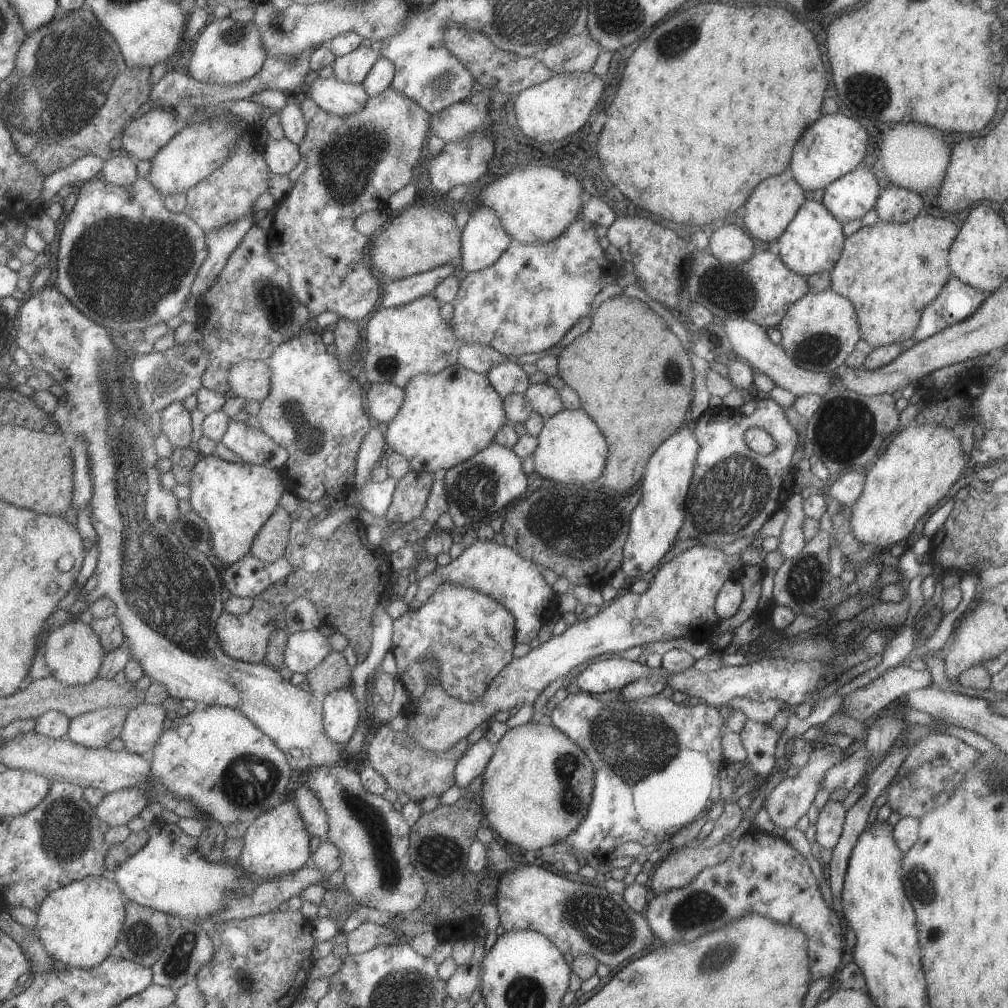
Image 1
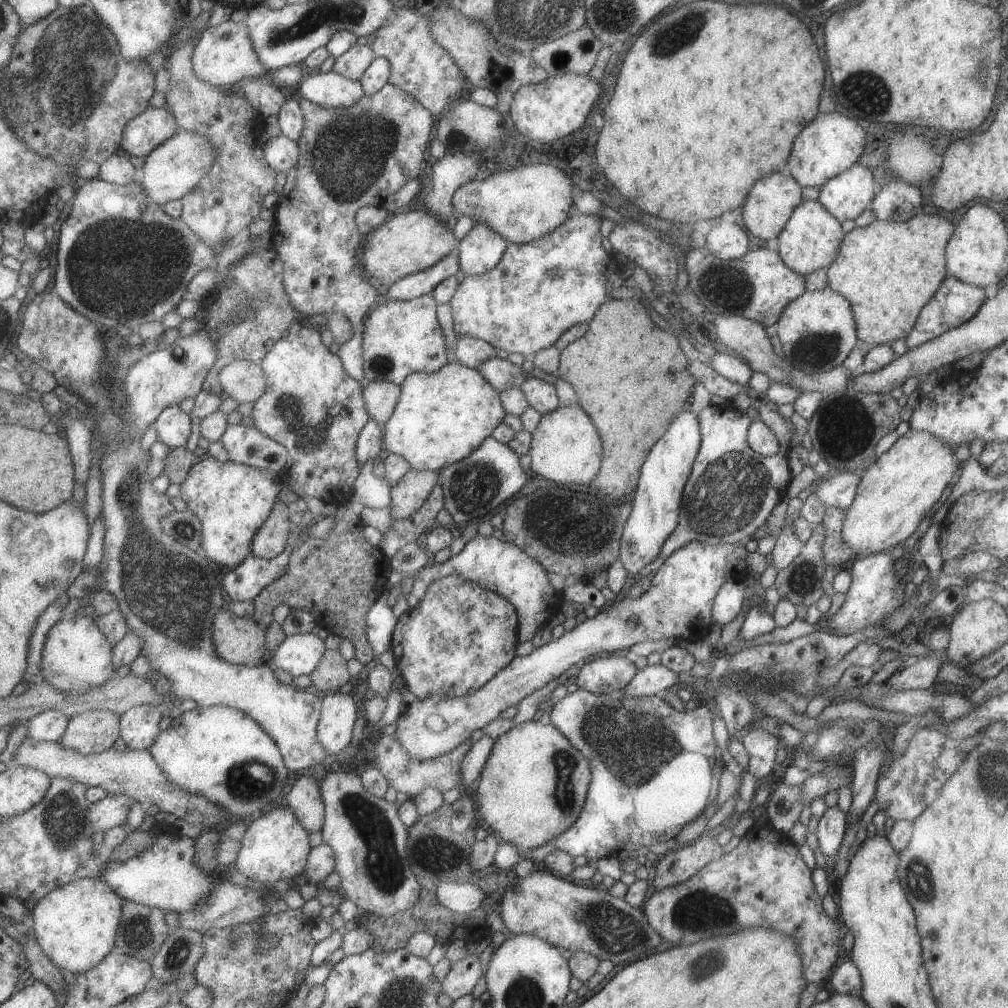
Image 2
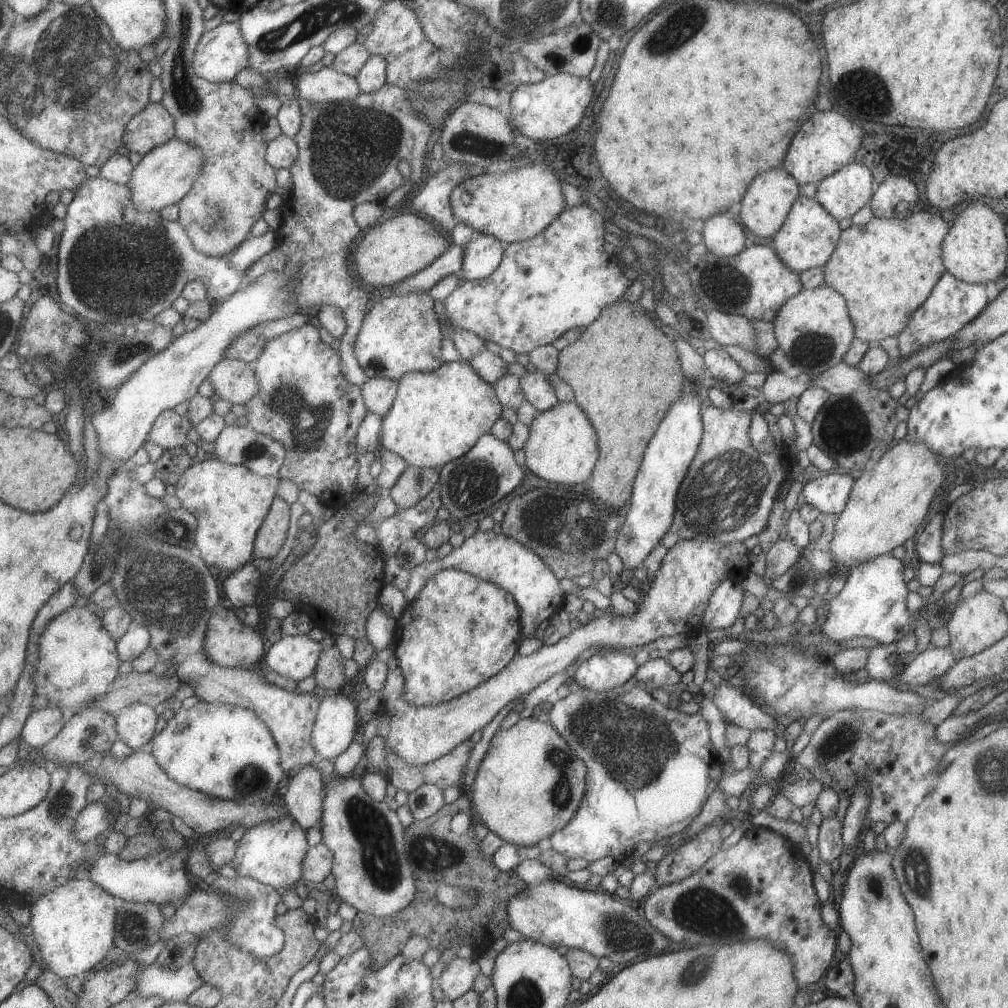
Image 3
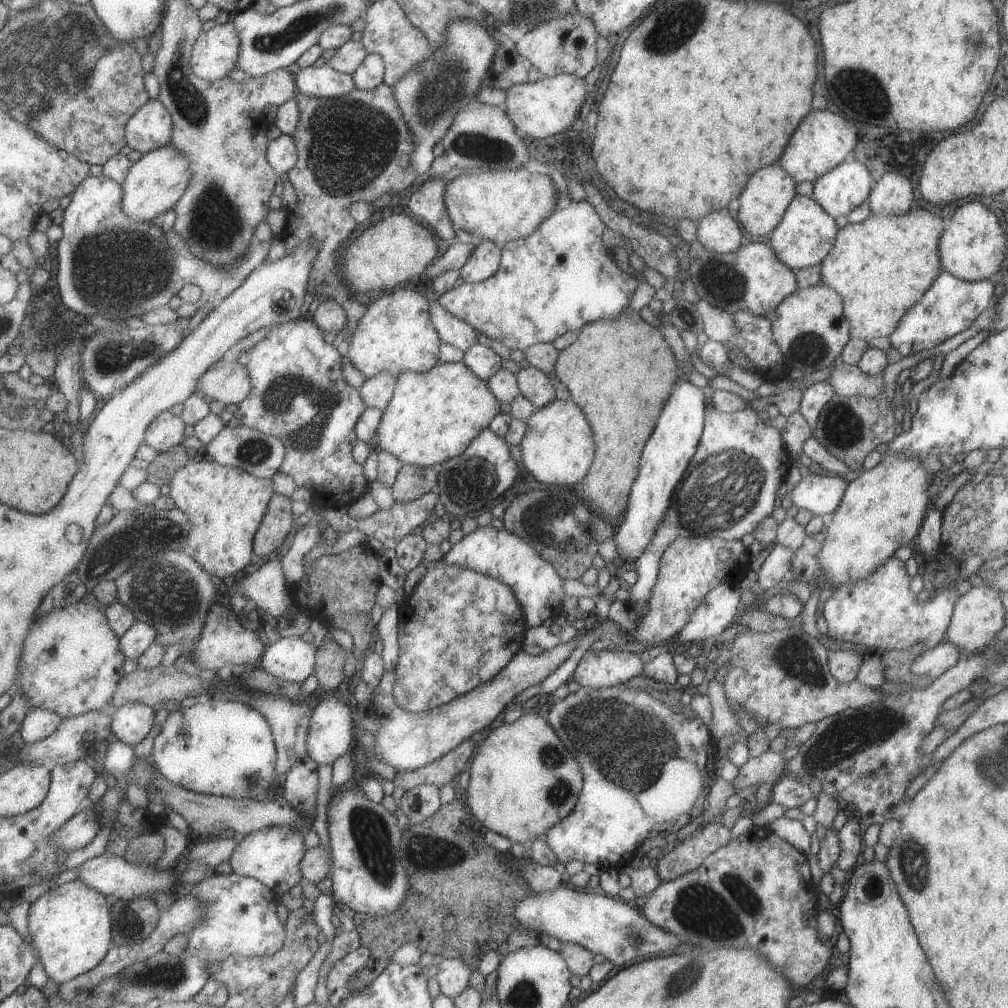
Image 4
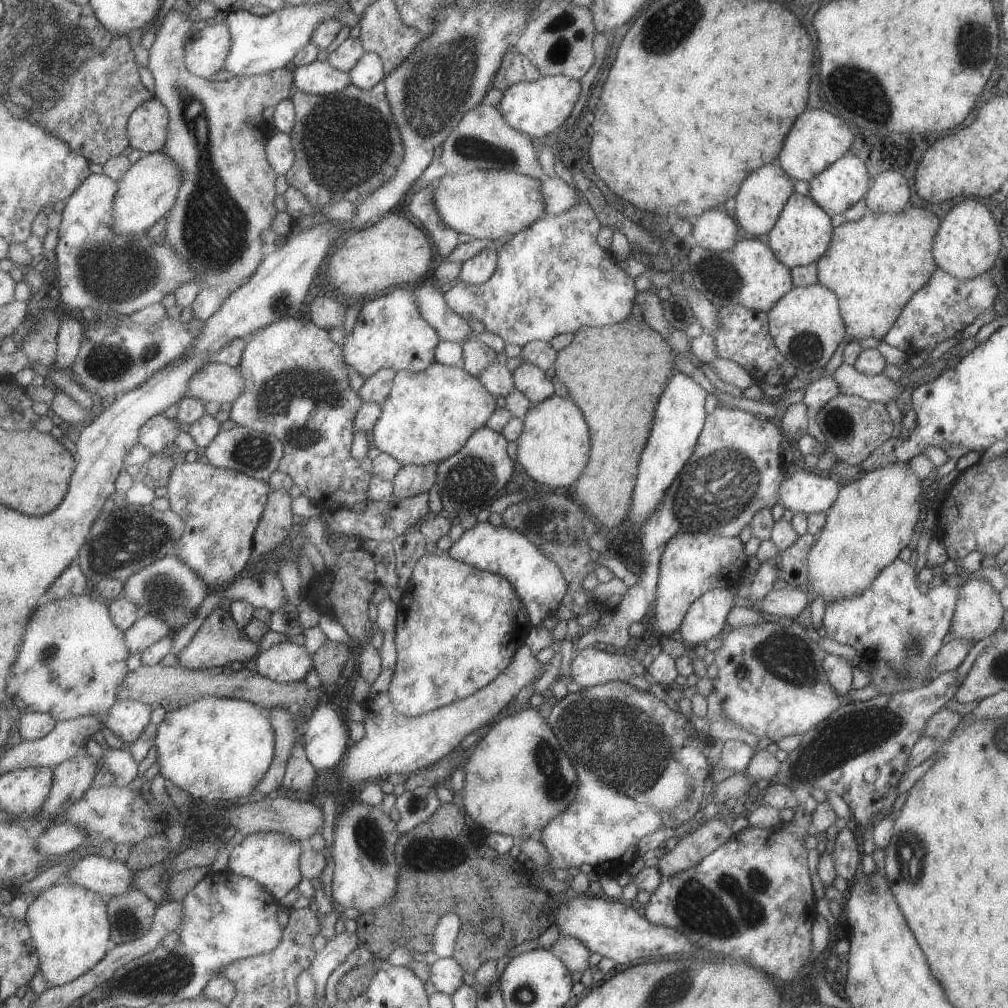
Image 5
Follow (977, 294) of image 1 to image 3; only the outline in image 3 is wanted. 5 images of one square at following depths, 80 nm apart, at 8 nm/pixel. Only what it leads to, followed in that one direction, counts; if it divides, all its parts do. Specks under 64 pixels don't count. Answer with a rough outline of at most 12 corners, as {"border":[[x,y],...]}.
{"border":[[945,271],[896,336],[900,356],[954,335],[987,303],[985,284]]}

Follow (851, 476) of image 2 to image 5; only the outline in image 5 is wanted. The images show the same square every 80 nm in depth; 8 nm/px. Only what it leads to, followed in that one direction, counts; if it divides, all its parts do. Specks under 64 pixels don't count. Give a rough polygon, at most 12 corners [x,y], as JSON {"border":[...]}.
{"border":[[800,468],[777,489],[793,514],[826,513],[841,486]]}

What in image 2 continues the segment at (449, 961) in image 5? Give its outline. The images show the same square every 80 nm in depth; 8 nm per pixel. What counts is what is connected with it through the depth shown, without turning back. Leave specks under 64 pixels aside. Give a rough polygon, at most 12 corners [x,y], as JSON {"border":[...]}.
{"border":[[477,954],[451,964],[441,989],[456,1001],[485,973]]}

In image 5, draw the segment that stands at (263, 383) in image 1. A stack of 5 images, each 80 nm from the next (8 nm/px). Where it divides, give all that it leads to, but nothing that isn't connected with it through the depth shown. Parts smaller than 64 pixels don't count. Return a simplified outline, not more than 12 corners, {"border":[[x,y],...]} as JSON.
{"border":[[209,362],[188,396],[233,405],[245,389],[240,367]]}

